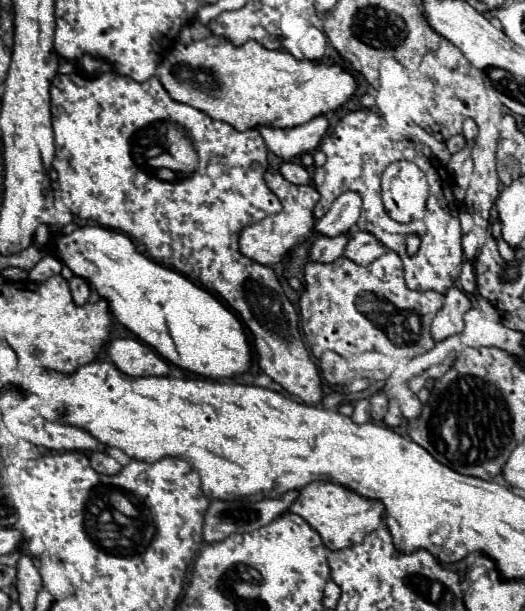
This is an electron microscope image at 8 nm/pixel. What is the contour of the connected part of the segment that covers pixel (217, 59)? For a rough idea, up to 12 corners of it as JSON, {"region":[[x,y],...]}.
{"region":[[248,40],[176,44],[168,94],[236,130],[343,106],[354,75]]}

